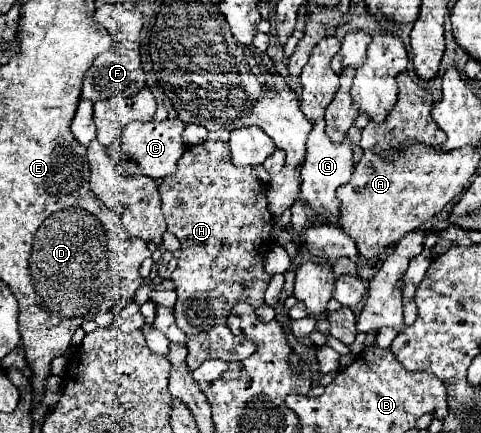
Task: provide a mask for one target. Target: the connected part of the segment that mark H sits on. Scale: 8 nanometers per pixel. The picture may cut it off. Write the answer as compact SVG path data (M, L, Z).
M226 142L188 146L178 164L178 172L162 180L160 194L168 232L180 240L182 250L170 278L178 292L176 324L188 338L188 368L194 370L210 358L244 360L256 348L250 340L230 332L226 316L238 302L260 308L272 278L264 272L264 256L272 244L272 216L266 208L264 188L254 168L238 168L230 162Z

